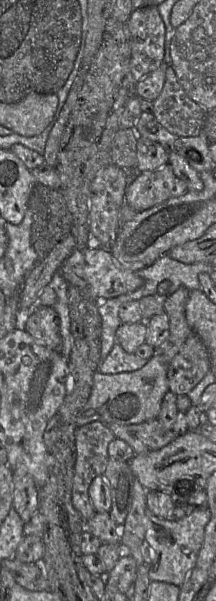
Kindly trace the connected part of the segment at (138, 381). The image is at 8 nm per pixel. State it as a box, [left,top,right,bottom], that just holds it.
[77,353,169,427]

